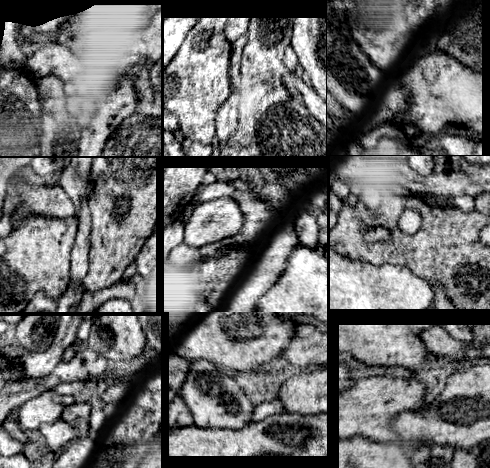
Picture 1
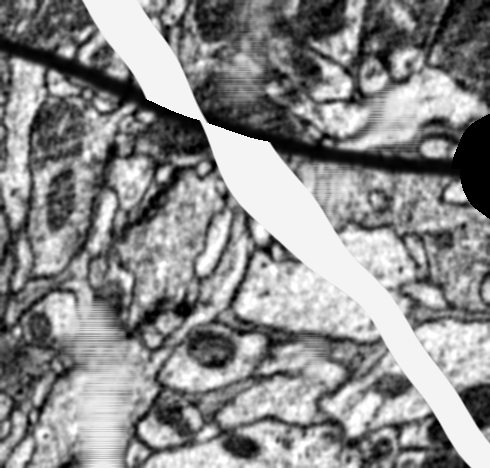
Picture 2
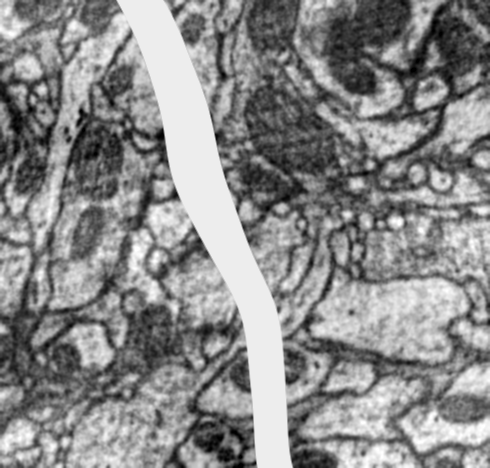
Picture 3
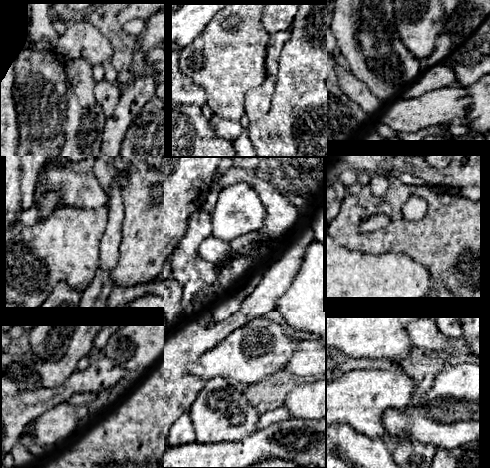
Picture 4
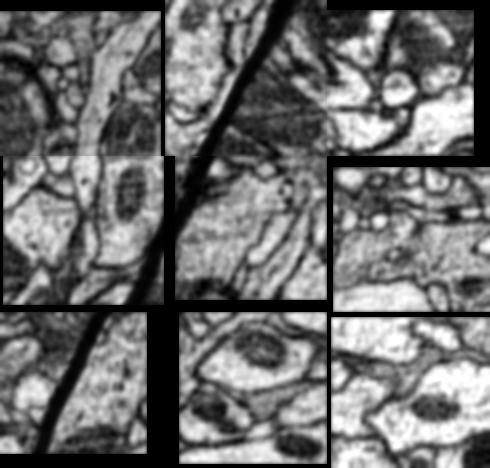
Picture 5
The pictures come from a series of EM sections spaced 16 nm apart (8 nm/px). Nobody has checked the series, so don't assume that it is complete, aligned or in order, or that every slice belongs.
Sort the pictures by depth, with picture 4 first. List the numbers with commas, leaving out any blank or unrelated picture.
4, 1, 3, 5, 2

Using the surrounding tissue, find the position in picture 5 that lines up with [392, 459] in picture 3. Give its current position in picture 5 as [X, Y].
[369, 456]

